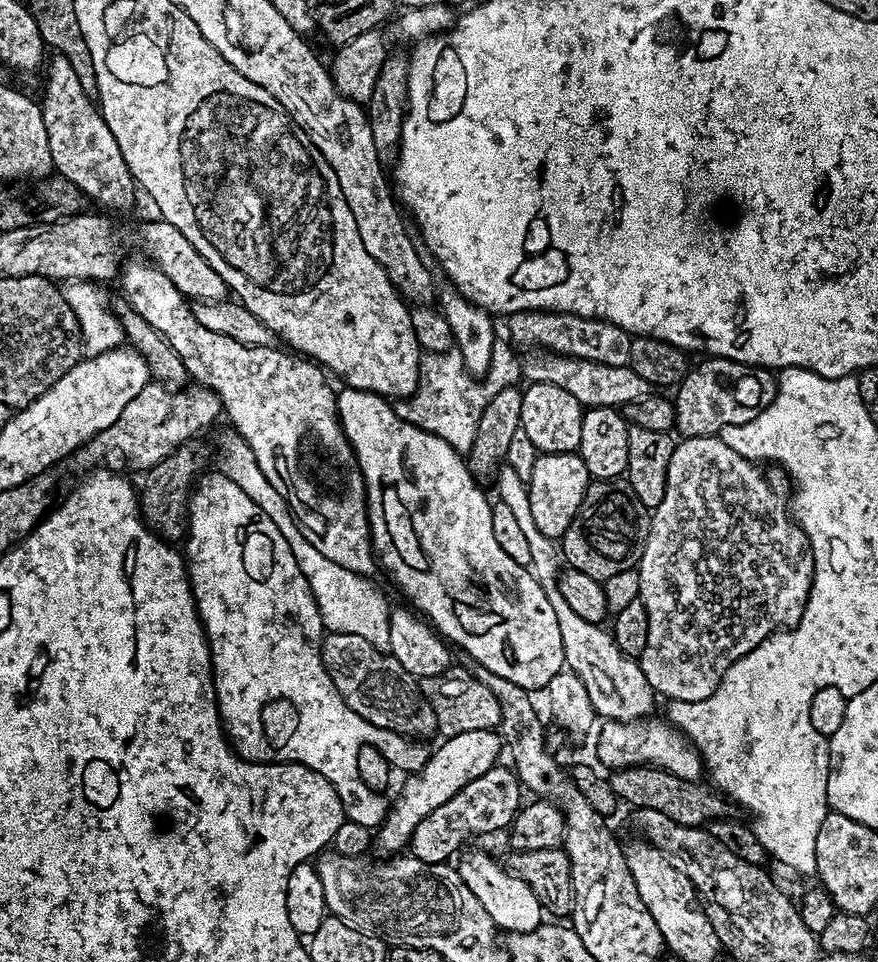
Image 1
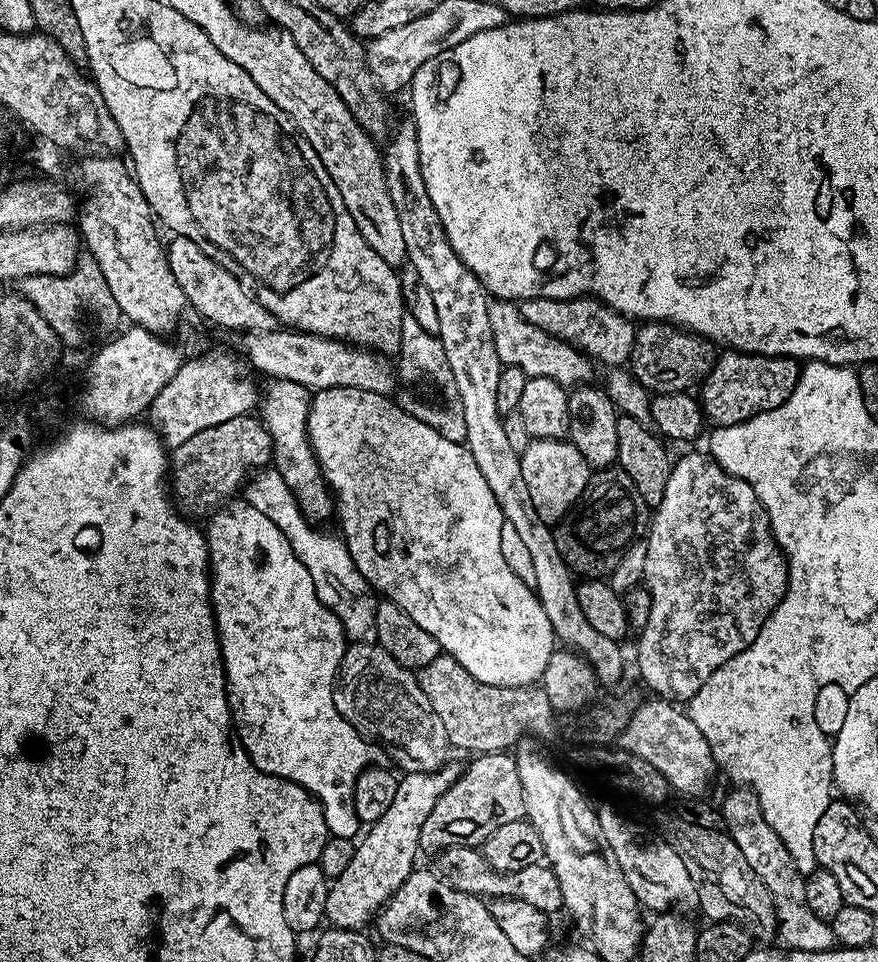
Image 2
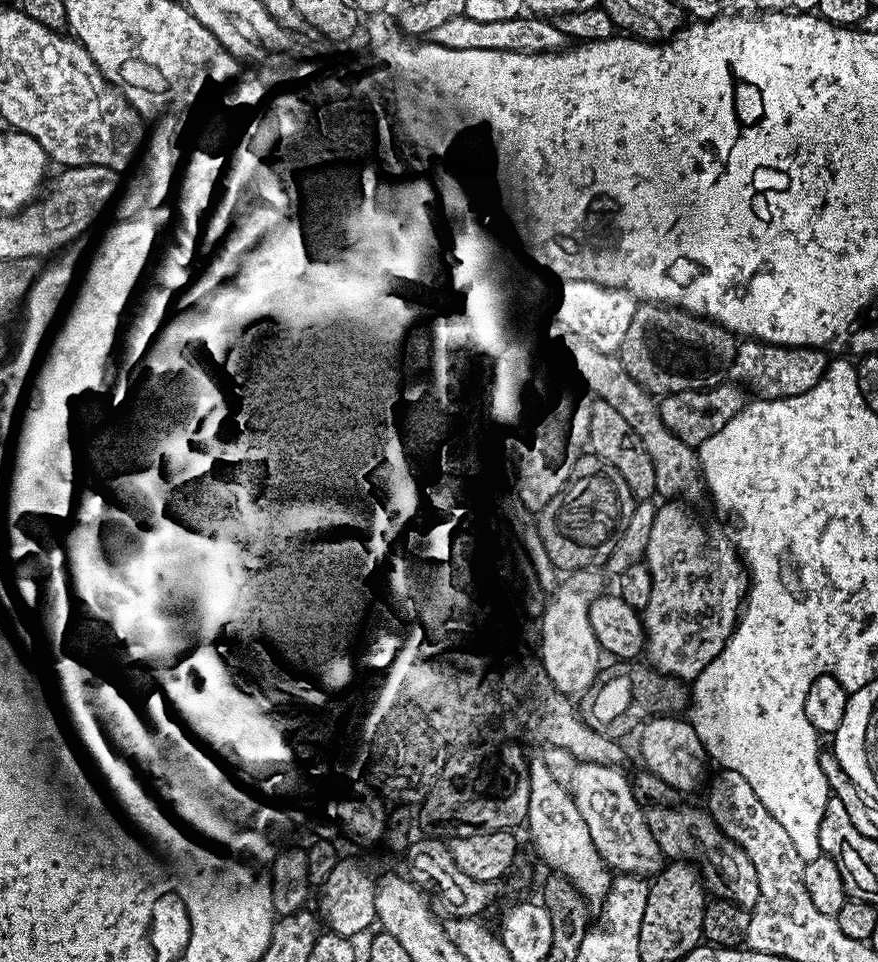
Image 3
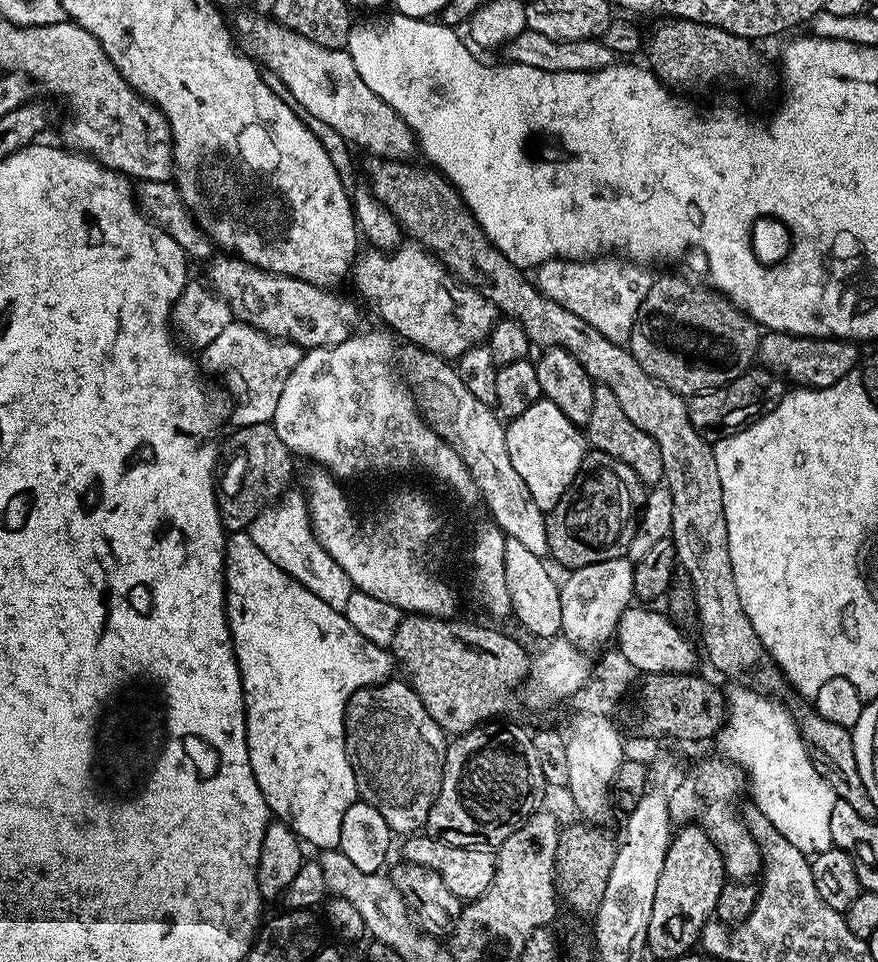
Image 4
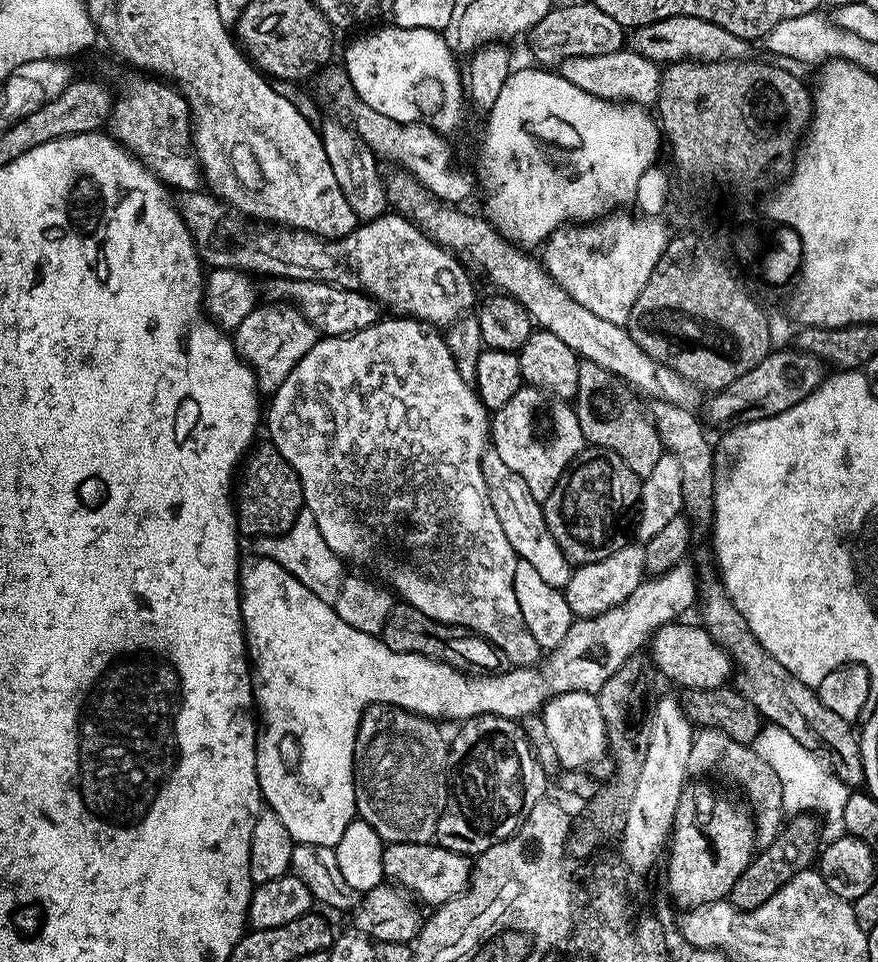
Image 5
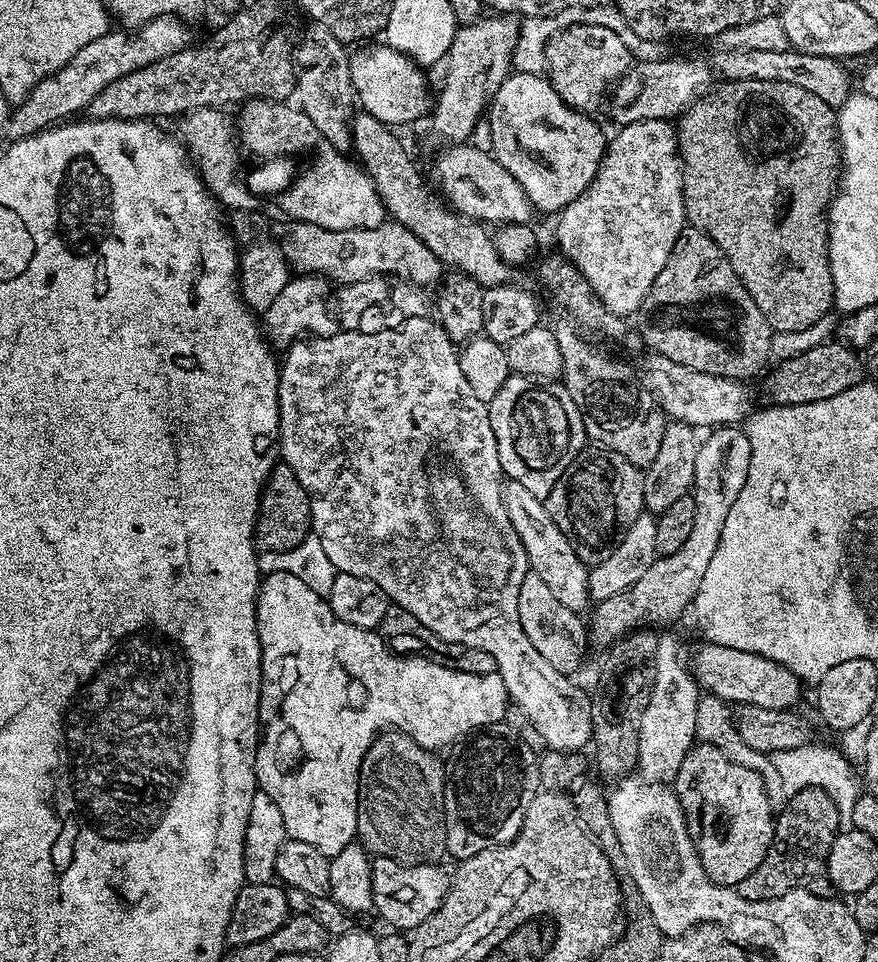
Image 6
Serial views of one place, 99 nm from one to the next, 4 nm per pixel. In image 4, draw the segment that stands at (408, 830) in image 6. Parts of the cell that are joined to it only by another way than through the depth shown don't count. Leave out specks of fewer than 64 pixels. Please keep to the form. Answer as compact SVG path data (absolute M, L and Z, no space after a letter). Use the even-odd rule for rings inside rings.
M389 678L383 684L372 684L352 692L344 711L344 751L348 753L356 774L356 791L378 814L382 814L391 831L398 834L416 834L427 825L428 815L440 792L444 777L444 755L448 753L446 733L430 718L426 706L403 679Z

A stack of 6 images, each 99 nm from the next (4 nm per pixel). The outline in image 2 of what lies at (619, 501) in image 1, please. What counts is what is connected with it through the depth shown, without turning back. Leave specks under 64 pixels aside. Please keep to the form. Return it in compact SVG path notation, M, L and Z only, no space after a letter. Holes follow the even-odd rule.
M616 466L605 468L589 479L588 489L580 495L576 507L555 525L558 554L573 573L604 578L618 566L625 550L645 535L649 524L650 509L638 498L638 490L634 490L627 474Z

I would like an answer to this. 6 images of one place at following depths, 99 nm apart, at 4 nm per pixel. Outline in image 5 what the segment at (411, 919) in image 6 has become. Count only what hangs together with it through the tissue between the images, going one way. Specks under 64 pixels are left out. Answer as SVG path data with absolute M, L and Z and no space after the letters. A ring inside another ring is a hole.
M418 842L385 843L384 874L389 881L407 890L417 901L425 905L439 906L452 900L468 887L472 878L473 861L462 852L446 850L439 843L419 844Z

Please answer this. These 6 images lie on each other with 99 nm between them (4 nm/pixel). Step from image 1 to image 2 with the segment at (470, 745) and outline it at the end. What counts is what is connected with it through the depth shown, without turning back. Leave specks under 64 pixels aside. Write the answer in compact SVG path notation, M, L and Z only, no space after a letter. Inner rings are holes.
M445 766L437 772L414 772L409 771L408 776L401 775L396 782L394 798L390 801L390 806L386 809L386 814L382 814L378 820L371 823L363 833L364 838L357 841L353 858L350 860L342 874L336 876L328 889L326 898L325 919L331 927L340 929L350 929L359 931L363 925L373 919L375 913L387 903L389 897L400 888L402 882L415 869L416 856L419 855L421 840L421 830L426 822L430 810L434 810L434 802L442 798L442 794L460 776L459 767Z

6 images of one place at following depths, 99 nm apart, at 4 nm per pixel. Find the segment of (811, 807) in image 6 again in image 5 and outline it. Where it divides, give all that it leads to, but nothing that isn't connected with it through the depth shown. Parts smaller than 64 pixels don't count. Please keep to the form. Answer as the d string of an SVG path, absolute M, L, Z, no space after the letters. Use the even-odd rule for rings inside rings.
M812 814L793 815L781 827L774 843L759 849L746 866L746 870L738 874L738 882L734 882L730 894L726 897L728 903L740 912L749 912L762 906L762 902L770 899L786 881L794 878L794 874L807 872L817 863L821 844L822 828L817 817Z

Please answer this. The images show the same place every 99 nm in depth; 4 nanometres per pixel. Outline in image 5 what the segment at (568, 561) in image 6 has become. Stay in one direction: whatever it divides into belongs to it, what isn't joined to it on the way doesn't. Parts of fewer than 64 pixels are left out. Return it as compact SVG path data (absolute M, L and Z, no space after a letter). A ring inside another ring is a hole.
M494 450L484 453L484 477L494 514L498 514L498 522L502 522L502 530L510 541L510 546L514 546L517 557L530 562L530 566L534 566L542 579L550 582L550 586L561 590L567 588L574 568L564 557L558 542L554 542L554 534L550 534L546 526L541 501L530 494L526 482L522 482L522 478L514 474L514 470L510 470L510 466L506 466L506 462L502 462L502 458Z

